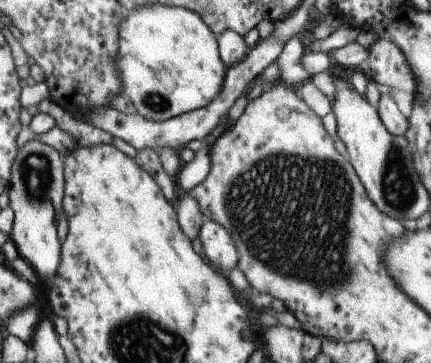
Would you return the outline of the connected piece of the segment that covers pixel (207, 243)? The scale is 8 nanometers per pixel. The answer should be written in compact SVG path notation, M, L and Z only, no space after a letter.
M210 219L202 221L198 240L208 264L214 264L222 275L226 276L230 269L236 267L237 252L232 237L217 222Z

